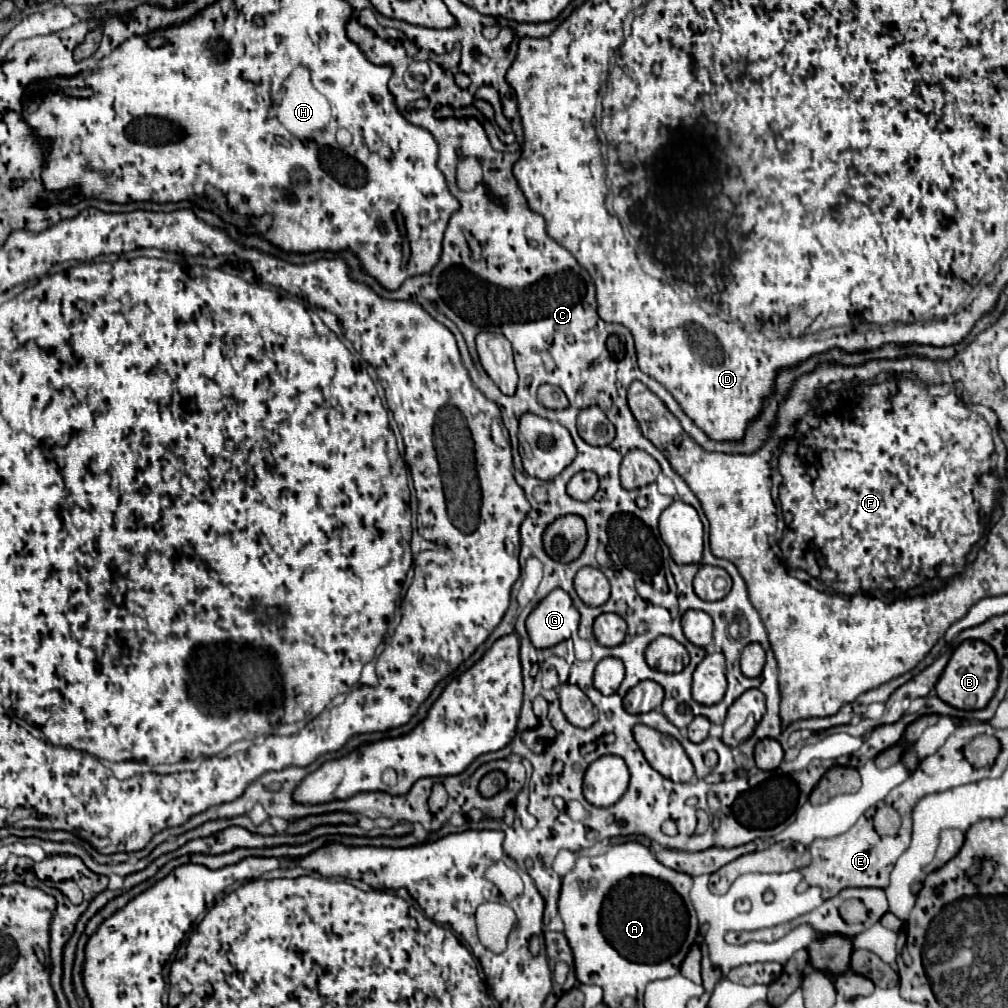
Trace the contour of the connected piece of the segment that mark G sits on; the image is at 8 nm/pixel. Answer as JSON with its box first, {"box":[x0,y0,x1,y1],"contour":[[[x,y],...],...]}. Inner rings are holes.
{"box":[526,589,580,649],"contour":[[[554,589],[528,615],[526,629],[536,649],[548,649],[570,639],[572,633],[578,631],[578,623],[580,613],[570,595],[562,589]]]}

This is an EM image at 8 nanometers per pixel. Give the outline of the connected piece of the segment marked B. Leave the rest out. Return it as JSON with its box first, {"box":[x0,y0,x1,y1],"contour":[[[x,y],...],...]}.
{"box":[936,641,1000,711],"contour":[[[964,641],[952,653],[942,677],[936,683],[936,693],[940,699],[944,699],[948,705],[956,709],[966,711],[984,709],[998,687],[998,677],[1000,677],[1000,663],[996,651],[984,641]]]}

